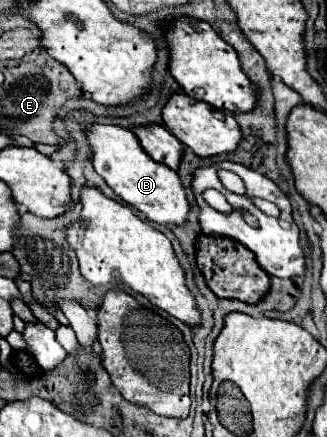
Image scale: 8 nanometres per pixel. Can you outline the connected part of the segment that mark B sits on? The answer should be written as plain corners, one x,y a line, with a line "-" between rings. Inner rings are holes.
94,124
88,132
88,140
94,148
94,170
106,180
106,184
126,202
134,204
138,212
142,212
148,220
156,224
172,224
172,226
184,226
188,220
190,204
184,192
184,186
174,170
170,170
164,164
154,162
144,148
140,148
138,138
134,132
124,130
120,126
108,126
108,124

